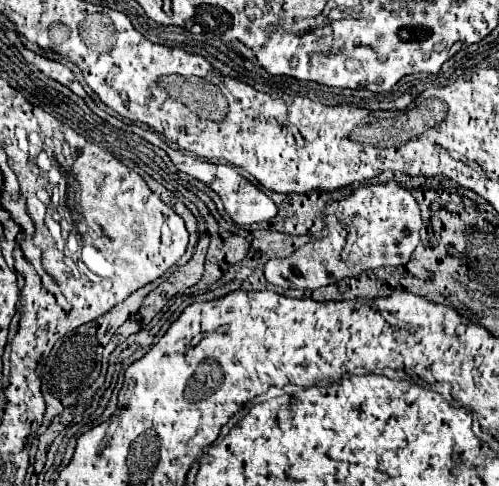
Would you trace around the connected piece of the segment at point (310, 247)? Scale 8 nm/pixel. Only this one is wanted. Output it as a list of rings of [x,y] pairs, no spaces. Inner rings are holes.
[[[387,182],[387,184],[371,184],[371,186],[361,186],[355,188],[355,194],[337,202],[327,204],[327,234],[311,244],[305,244],[297,252],[293,252],[289,258],[279,258],[279,260],[269,260],[265,264],[265,278],[273,286],[281,288],[299,288],[299,290],[315,290],[321,286],[335,284],[343,278],[349,276],[359,276],[365,270],[373,268],[383,268],[383,266],[401,266],[407,264],[415,246],[419,244],[419,230],[421,230],[421,216],[415,198],[397,182]],[[347,236],[353,236],[351,240],[351,252],[345,252]]]

